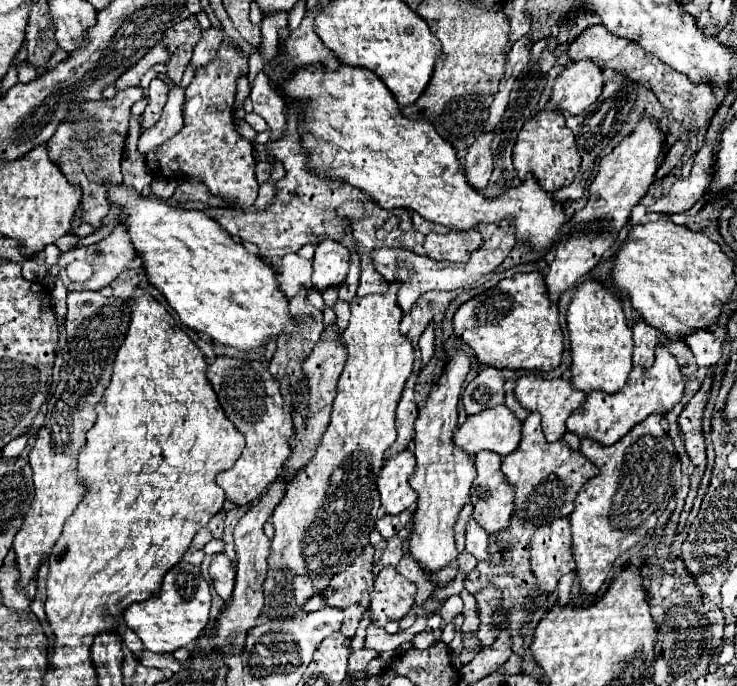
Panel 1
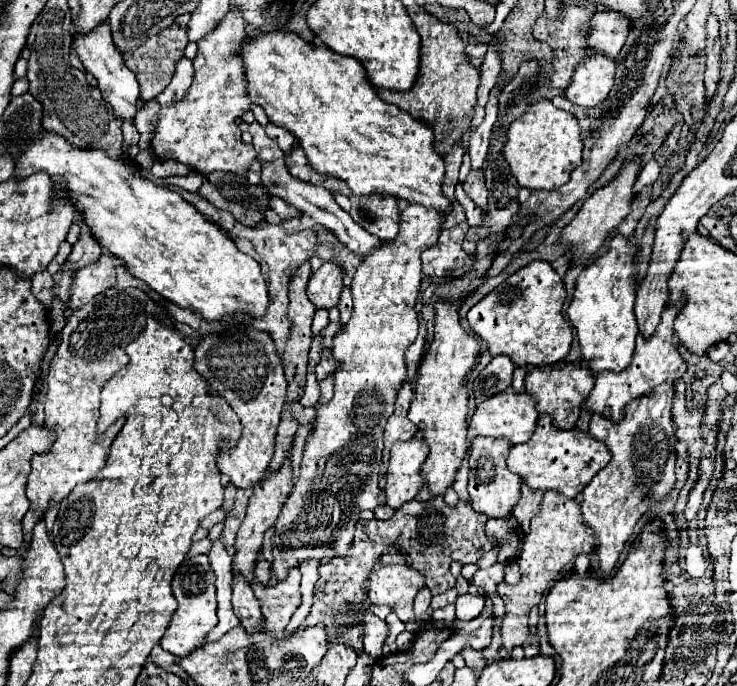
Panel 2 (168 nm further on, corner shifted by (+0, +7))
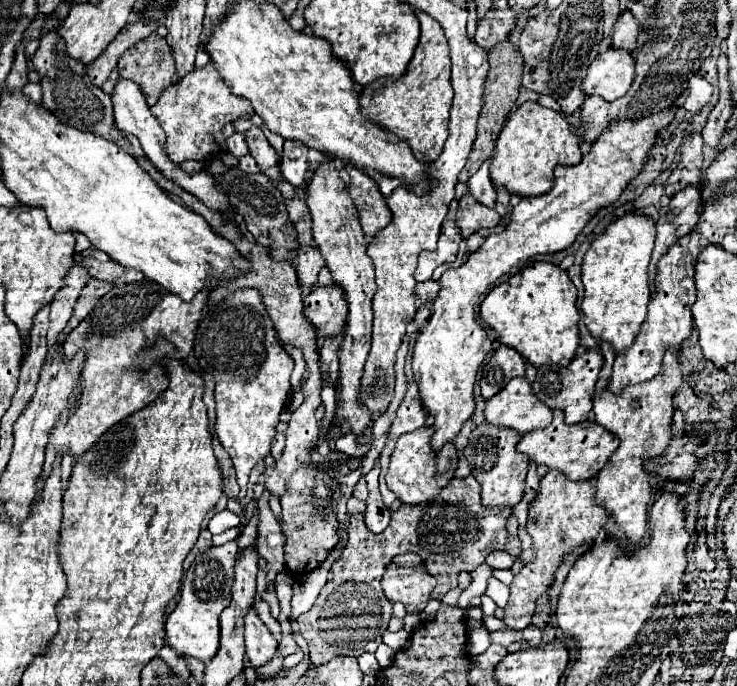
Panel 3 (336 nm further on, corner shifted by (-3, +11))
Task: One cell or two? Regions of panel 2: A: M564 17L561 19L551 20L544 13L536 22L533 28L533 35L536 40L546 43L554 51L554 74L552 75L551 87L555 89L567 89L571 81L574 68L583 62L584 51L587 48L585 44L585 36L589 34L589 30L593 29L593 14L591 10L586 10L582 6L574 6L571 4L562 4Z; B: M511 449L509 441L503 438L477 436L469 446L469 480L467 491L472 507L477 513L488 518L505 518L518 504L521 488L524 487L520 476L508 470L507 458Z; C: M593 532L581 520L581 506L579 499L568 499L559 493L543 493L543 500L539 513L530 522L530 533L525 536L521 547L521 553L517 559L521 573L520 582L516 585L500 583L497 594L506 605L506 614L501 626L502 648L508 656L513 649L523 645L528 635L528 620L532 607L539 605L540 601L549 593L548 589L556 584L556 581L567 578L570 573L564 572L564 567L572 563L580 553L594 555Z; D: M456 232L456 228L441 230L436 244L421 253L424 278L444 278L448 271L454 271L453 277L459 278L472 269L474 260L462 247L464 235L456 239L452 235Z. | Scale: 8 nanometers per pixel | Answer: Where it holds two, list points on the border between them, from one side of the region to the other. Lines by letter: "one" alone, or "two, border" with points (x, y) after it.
A: one
B: one
C: one
D: one

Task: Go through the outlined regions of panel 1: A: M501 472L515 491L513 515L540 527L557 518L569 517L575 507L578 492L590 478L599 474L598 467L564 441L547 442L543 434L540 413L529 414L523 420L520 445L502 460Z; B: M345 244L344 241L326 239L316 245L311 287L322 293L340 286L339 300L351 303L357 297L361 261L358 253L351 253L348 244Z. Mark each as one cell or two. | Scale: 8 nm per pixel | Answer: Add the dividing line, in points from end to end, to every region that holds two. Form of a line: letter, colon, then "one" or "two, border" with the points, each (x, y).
A: one
B: two, border (351, 253), (346, 277), (340, 287)

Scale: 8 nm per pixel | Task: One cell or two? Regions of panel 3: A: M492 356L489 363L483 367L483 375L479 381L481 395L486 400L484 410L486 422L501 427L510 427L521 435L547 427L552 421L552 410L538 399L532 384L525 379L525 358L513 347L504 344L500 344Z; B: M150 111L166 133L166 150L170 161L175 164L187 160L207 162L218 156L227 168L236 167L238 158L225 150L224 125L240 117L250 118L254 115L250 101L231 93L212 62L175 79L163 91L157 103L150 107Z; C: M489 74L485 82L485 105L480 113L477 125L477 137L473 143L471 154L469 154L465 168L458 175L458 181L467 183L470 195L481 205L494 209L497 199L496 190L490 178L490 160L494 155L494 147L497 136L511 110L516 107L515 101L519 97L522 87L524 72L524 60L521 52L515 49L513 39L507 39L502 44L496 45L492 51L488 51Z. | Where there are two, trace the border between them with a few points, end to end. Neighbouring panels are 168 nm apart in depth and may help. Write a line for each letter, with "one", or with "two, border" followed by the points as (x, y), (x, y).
A: two, border (524, 376), (515, 377), (486, 400)
B: one
C: two, border (489, 160), (486, 159), (480, 165), (467, 180), (467, 183)

